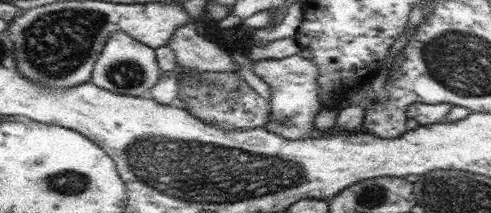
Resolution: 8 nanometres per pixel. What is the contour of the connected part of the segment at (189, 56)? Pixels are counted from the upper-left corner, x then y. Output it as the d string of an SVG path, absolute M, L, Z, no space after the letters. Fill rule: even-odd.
M196 22L184 23L176 29L168 45L174 50L179 69L200 72L238 72L238 65L216 42L196 31Z

